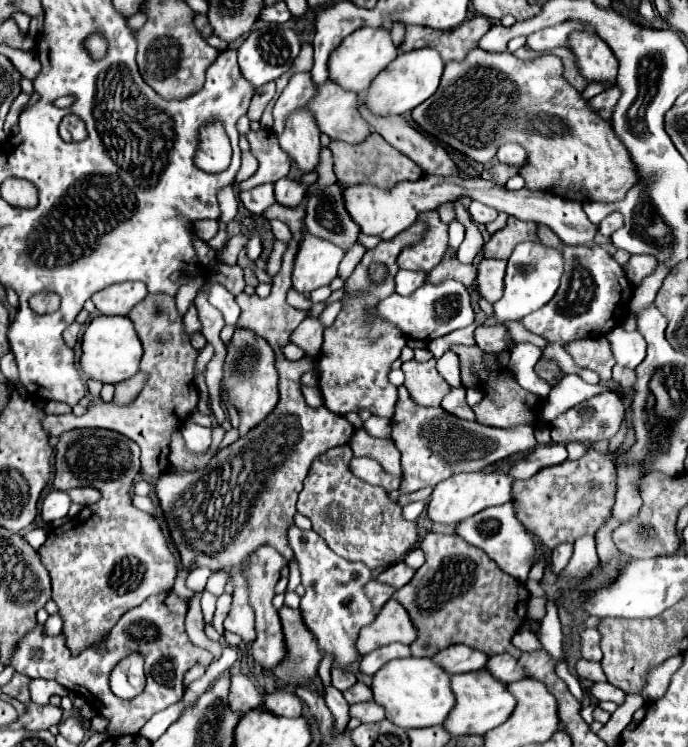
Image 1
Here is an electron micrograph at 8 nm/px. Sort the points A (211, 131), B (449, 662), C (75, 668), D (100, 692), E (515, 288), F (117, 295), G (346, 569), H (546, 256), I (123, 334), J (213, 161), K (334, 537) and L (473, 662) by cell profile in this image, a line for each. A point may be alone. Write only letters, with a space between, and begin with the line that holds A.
A J
B L
C D
E H
F
G
I
K

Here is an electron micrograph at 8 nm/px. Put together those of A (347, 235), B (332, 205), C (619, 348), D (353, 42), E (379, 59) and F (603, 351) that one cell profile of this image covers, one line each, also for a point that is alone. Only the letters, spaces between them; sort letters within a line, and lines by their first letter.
A B
C
D E
F

